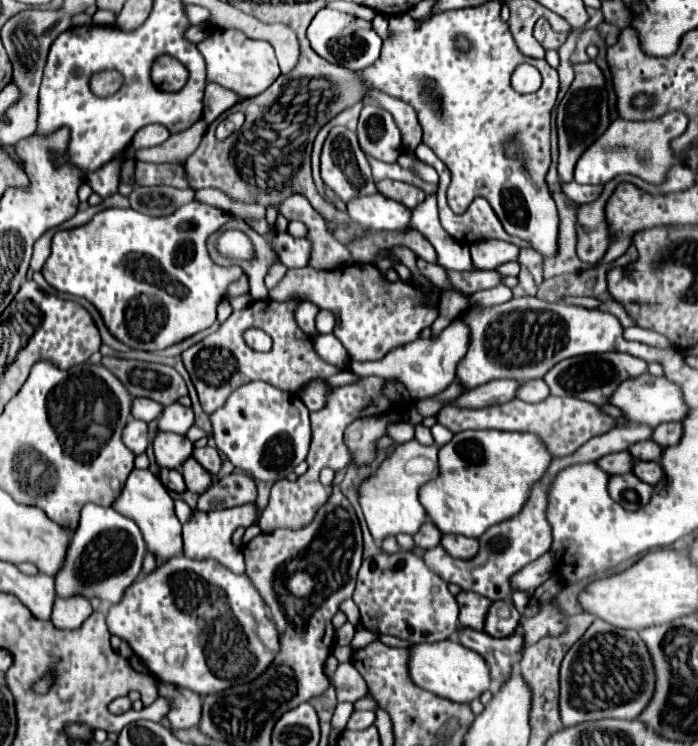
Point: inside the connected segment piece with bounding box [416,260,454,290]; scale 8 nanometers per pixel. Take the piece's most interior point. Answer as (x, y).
(437, 275)

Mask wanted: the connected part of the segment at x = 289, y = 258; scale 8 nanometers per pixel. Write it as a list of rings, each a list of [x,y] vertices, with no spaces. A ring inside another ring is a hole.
[[[280,232],[274,236],[272,244],[282,252],[282,264],[288,268],[304,268],[312,258],[310,238],[294,238],[288,232]]]

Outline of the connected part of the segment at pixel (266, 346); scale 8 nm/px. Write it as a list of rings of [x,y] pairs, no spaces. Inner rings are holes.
[[[250,328],[243,336],[246,344],[250,344],[250,348],[254,348],[258,352],[270,352],[272,350],[270,336],[260,329]]]

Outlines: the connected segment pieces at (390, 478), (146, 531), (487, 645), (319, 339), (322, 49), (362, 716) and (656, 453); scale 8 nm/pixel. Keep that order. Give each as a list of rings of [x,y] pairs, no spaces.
[[[416,440],[400,444],[390,458],[386,458],[368,482],[360,486],[360,504],[364,510],[366,524],[374,536],[376,546],[382,544],[384,538],[396,534],[416,534],[424,522],[428,522],[428,514],[418,500],[418,492],[424,484],[440,476],[438,468],[438,448],[436,446],[420,446]]]
[[[134,468],[130,472],[120,496],[114,500],[112,508],[120,514],[130,516],[138,524],[148,550],[154,552],[158,560],[168,560],[170,556],[176,556],[182,552],[182,524],[178,522],[178,518],[174,514],[174,500],[170,498],[170,494],[164,488],[164,484],[160,482],[160,478],[154,476],[150,470]]]
[[[458,628],[456,640],[484,656],[484,660],[490,666],[490,676],[492,676],[492,686],[498,688],[500,684],[506,682],[506,676],[512,672],[514,664],[520,662],[522,658],[522,634],[516,632],[510,636],[510,640],[494,640],[486,632],[478,632],[472,628]]]
[[[332,334],[314,336],[314,350],[326,364],[334,364],[340,370],[346,370],[348,368],[346,364],[350,364],[348,352],[342,348],[342,344]]]
[[[322,8],[314,16],[314,20],[308,26],[308,40],[314,52],[318,52],[324,60],[334,62],[344,68],[368,68],[370,64],[378,60],[380,50],[382,50],[382,40],[374,32],[372,22],[354,18],[346,12],[338,12],[332,8]]]
[[[354,712],[350,716],[346,728],[350,728],[350,730],[364,730],[364,728],[374,724],[374,718],[376,718],[374,712]]]
[[[654,440],[638,442],[638,444],[634,444],[634,448],[630,448],[630,454],[636,460],[652,460],[652,462],[658,462],[660,456],[662,456],[662,452],[664,452],[664,448],[660,444],[656,444]]]

